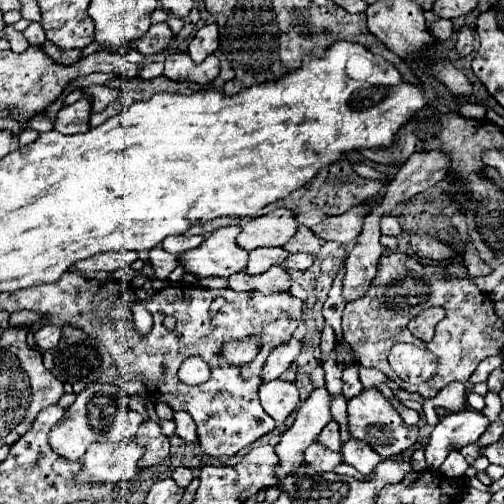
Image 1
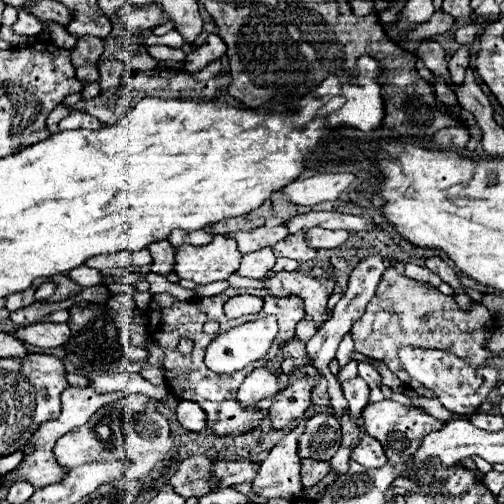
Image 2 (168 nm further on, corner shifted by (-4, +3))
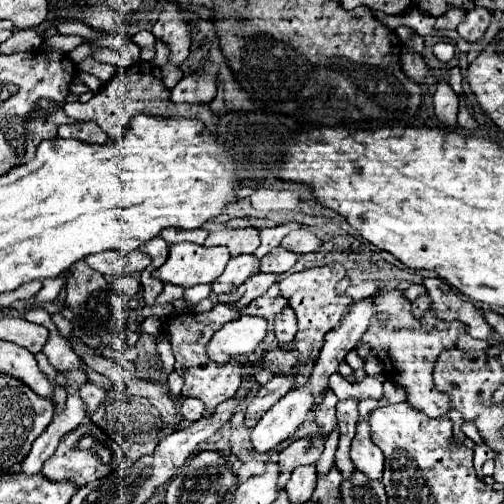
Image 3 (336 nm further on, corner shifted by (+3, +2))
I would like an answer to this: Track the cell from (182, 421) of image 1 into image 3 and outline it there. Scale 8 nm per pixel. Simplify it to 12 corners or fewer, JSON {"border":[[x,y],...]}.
{"border":[[185,399],[179,413],[193,423],[205,415],[205,405],[199,399]]}

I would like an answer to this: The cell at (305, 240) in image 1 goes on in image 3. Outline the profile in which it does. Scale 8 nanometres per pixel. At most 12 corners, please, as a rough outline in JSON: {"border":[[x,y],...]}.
{"border":[[277,247],[261,259],[261,271],[285,273],[297,253]]}

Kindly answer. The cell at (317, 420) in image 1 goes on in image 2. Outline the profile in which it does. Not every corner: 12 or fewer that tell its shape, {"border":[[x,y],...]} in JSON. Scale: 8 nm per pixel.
{"border":[[306,420],[262,462],[252,490],[266,500],[302,492],[298,436]]}

